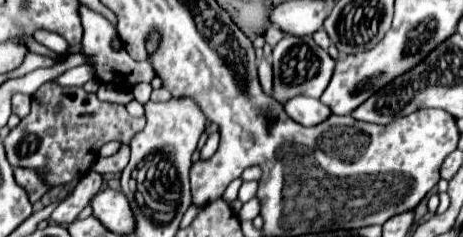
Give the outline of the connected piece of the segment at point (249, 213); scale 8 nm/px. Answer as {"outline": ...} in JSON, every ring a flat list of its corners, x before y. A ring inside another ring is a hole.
{"outline":[[251,198,249,202,243,204,243,208,239,210,239,218,241,220,253,220,257,214,259,214,259,200,257,198]]}

